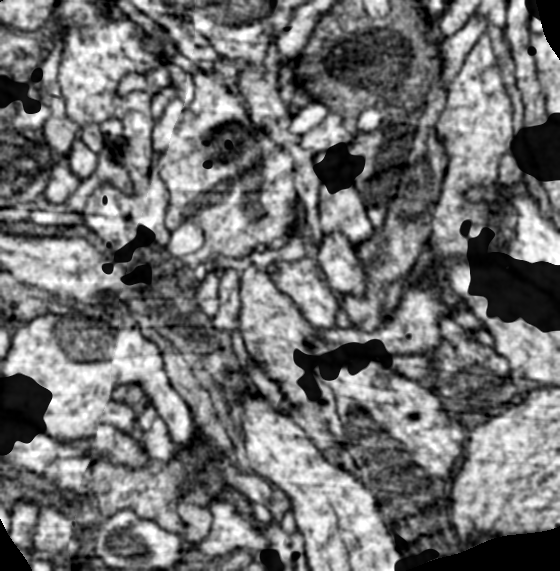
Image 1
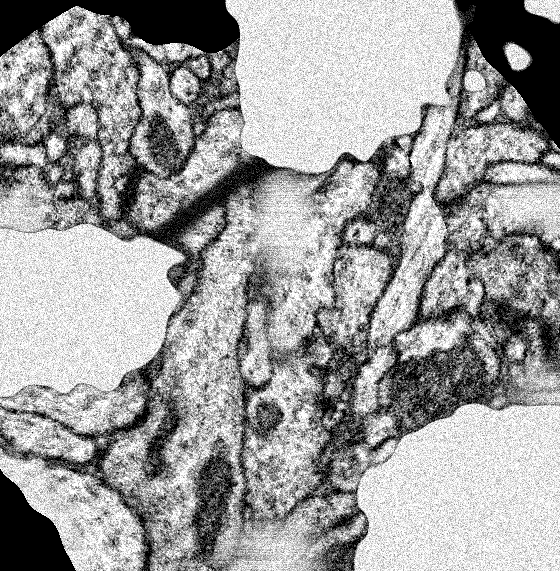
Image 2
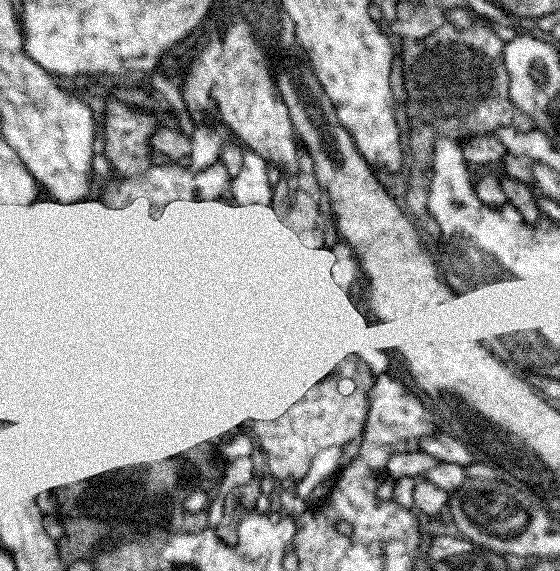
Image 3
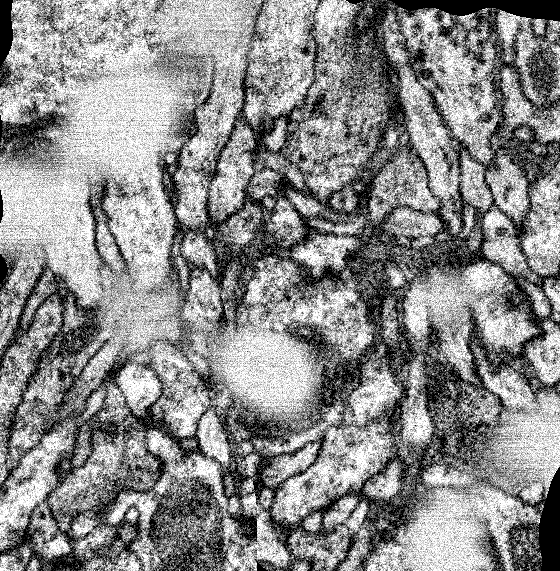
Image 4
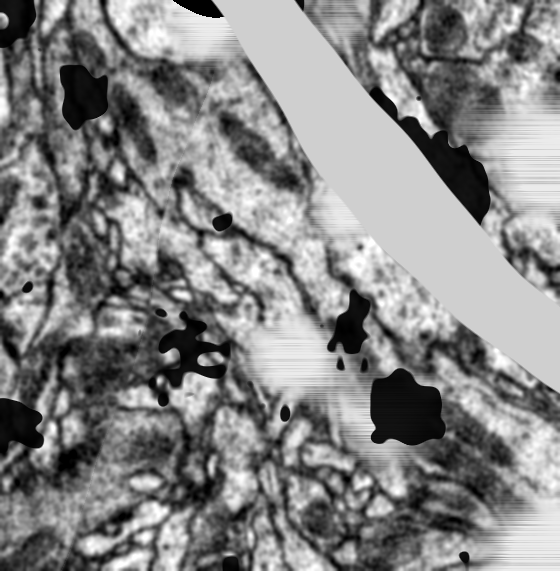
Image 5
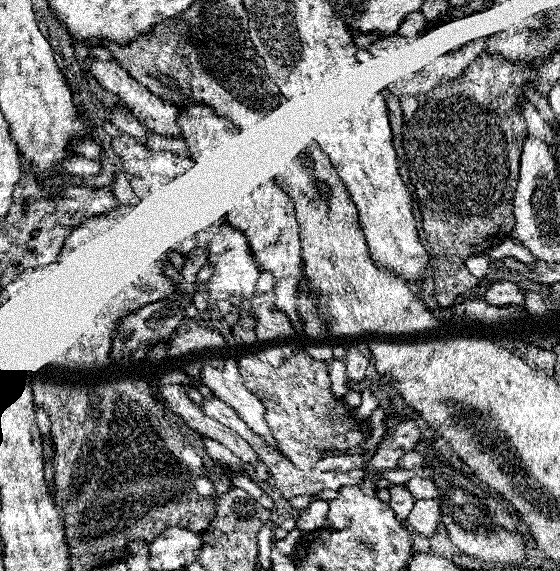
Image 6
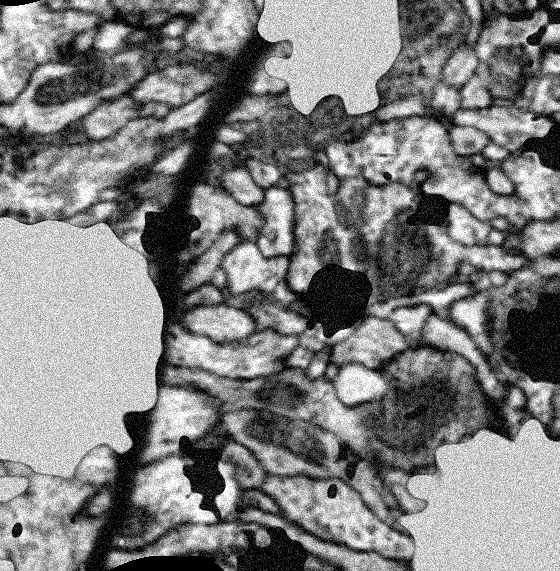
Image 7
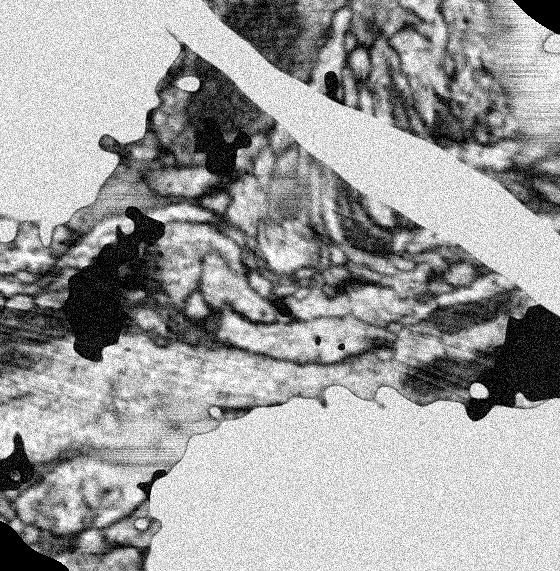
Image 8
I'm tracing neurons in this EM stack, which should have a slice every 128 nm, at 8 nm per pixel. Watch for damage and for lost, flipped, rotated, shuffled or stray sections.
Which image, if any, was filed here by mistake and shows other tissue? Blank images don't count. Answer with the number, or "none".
none

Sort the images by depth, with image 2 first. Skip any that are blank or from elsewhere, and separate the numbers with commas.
2, 5, 8, 6, 3, 1, 7, 4

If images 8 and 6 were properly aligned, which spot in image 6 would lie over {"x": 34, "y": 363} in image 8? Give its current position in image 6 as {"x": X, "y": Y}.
{"x": 457, "y": 427}

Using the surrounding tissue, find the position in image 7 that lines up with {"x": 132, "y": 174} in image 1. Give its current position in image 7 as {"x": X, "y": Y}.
{"x": 439, "y": 178}

